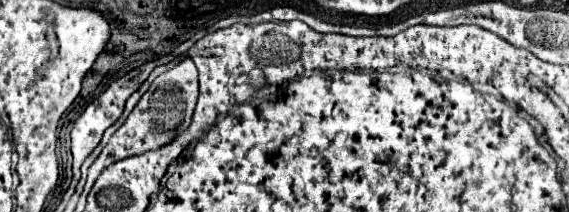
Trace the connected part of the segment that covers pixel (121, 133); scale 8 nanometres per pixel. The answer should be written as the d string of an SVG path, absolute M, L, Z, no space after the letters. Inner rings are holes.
M184 58L178 66L160 74L150 84L148 92L140 98L140 102L130 112L126 122L116 130L116 134L106 144L106 148L100 152L100 156L90 166L86 186L90 188L94 184L94 180L98 178L98 174L106 166L110 166L110 164L114 164L122 158L142 154L142 152L148 152L148 150L156 150L158 146L172 142L180 132L184 132L190 126L196 100L198 100L198 70L196 70L196 66L190 58Z

